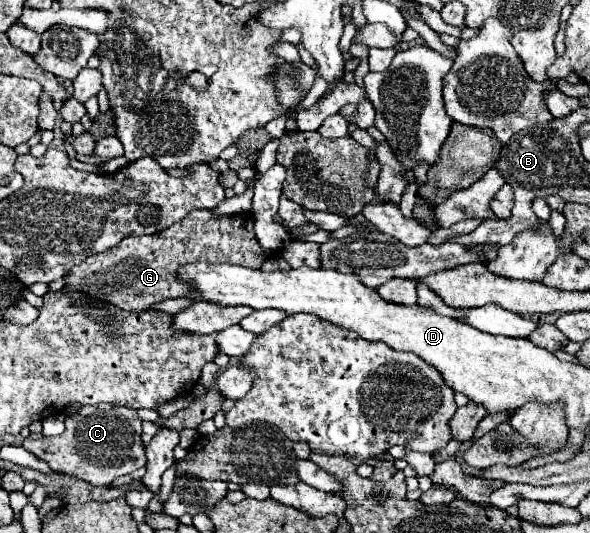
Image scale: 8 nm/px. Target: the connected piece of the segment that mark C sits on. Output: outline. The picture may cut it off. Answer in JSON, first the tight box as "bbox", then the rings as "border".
{"bbox":[23,403,143,485],"border":[[[107,403],[85,405],[77,415],[65,417],[65,431],[57,437],[23,441],[23,447],[47,461],[57,473],[67,473],[93,485],[111,485],[115,479],[143,467],[143,421],[129,407],[113,407]]]}

